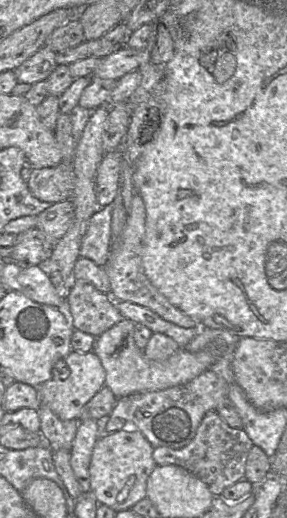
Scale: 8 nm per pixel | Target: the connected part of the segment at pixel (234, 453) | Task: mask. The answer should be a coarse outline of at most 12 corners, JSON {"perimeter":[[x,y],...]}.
{"perimeter":[[210,411],[187,446],[156,447],[214,497],[245,479],[253,445]]}

